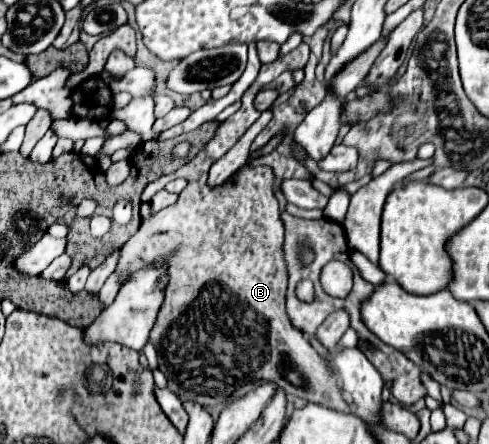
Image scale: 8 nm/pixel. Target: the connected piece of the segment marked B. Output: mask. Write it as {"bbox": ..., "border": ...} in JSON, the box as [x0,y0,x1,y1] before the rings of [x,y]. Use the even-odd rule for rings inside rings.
{"bbox":[117,42,351,412],"border":[[[301,42],[289,54],[283,54],[275,62],[261,66],[259,76],[241,98],[243,106],[217,128],[215,136],[197,152],[195,158],[191,158],[187,164],[177,168],[176,178],[187,178],[187,186],[179,194],[179,200],[173,206],[167,206],[161,212],[150,215],[151,198],[176,178],[169,176],[170,174],[163,175],[146,186],[141,195],[141,201],[145,202],[145,224],[141,224],[141,228],[121,248],[121,260],[117,270],[127,270],[129,276],[135,272],[135,268],[141,268],[141,264],[149,264],[149,260],[161,260],[161,256],[165,256],[169,248],[179,250],[177,260],[173,260],[173,268],[169,274],[165,304],[161,306],[149,342],[155,344],[159,352],[159,370],[165,374],[169,390],[175,392],[181,400],[197,400],[197,404],[203,406],[219,406],[219,404],[227,404],[233,392],[243,384],[273,380],[287,394],[293,394],[313,404],[333,408],[337,412],[351,412],[335,370],[329,368],[329,362],[317,354],[317,350],[309,344],[305,336],[301,336],[301,332],[289,328],[289,318],[285,316],[287,272],[285,272],[285,260],[281,256],[283,228],[279,218],[281,212],[273,194],[273,182],[275,182],[273,170],[267,166],[257,166],[257,168],[245,166],[239,170],[239,174],[231,184],[221,184],[217,188],[207,186],[207,172],[211,164],[217,158],[221,158],[229,150],[229,146],[261,116],[261,112],[255,110],[253,106],[257,92],[263,86],[271,84],[281,72],[305,68],[307,60],[309,60],[309,46]]]}

